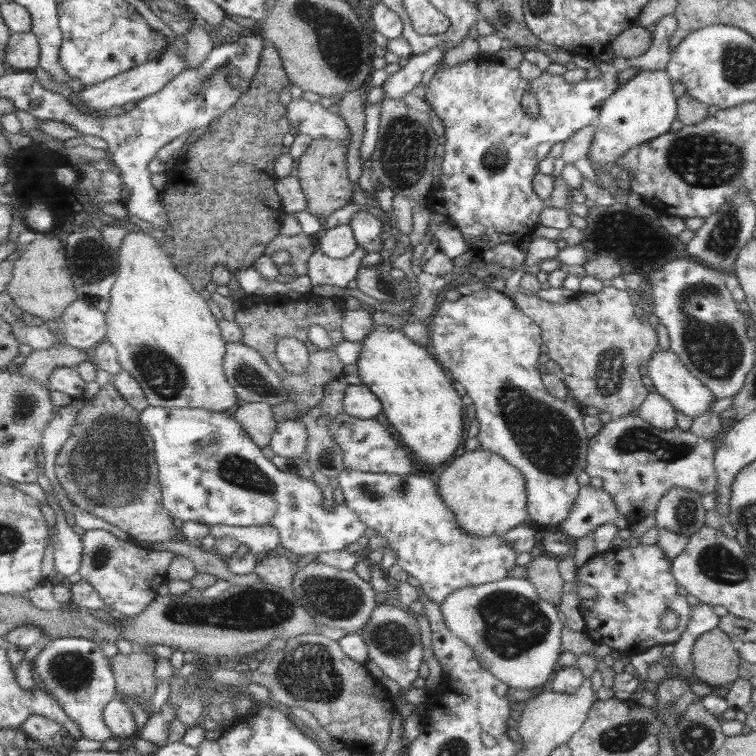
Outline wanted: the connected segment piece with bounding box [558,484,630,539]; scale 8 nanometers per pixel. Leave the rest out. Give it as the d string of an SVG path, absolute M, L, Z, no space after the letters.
M588 484L582 486L571 516L558 525L559 529L577 539L593 533L603 524L613 524L618 529L629 527L628 518L617 511L613 499L602 488L593 489Z

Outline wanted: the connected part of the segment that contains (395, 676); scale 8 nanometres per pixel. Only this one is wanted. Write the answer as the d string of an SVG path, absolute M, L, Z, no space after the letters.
M384 601L378 603L361 636L368 646L368 660L381 668L383 674L397 682L405 692L407 688L411 688L413 682L419 678L419 668L423 664L423 642L417 620L401 608Z

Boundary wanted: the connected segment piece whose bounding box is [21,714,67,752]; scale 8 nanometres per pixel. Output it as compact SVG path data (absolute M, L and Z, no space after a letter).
M40 714L29 716L22 724L21 730L37 742L41 742L43 748L53 752L54 748L59 748L63 744L63 735L67 735L62 724Z

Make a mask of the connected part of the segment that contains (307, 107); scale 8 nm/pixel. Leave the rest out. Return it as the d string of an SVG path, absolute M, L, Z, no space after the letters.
M305 98L293 99L287 106L294 134L303 133L314 140L346 140L350 138L347 121L333 108L325 108L320 103L309 102Z

